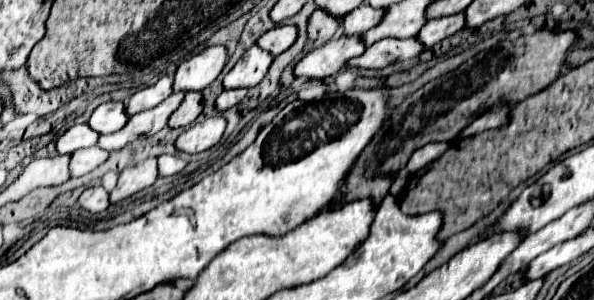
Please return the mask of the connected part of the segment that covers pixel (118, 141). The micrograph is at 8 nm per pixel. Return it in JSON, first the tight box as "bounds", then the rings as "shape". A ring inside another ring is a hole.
{"bounds":[98,93,186,151],"shape":[[[172,93],[170,97],[166,97],[164,103],[152,107],[150,111],[132,115],[132,117],[128,119],[128,125],[124,125],[120,131],[116,131],[116,133],[112,133],[112,135],[100,137],[98,145],[100,145],[102,149],[106,149],[106,151],[112,151],[112,149],[124,147],[126,143],[130,143],[130,141],[134,141],[134,139],[154,135],[156,131],[160,131],[162,127],[166,127],[168,117],[170,117],[172,111],[182,103],[184,95],[186,95],[186,93]]]}

